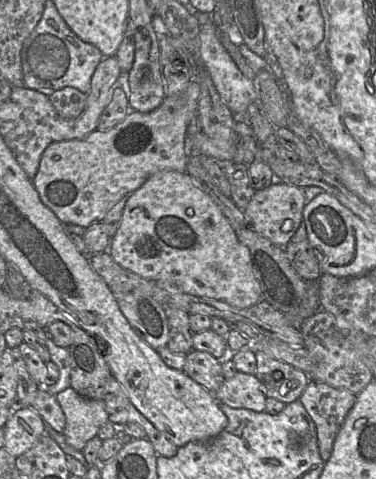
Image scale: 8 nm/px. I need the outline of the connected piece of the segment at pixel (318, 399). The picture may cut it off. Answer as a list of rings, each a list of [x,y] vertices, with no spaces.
[[[309,380],[299,398],[315,423],[319,453],[325,463],[332,454],[337,433],[353,407],[356,396],[347,389]]]

